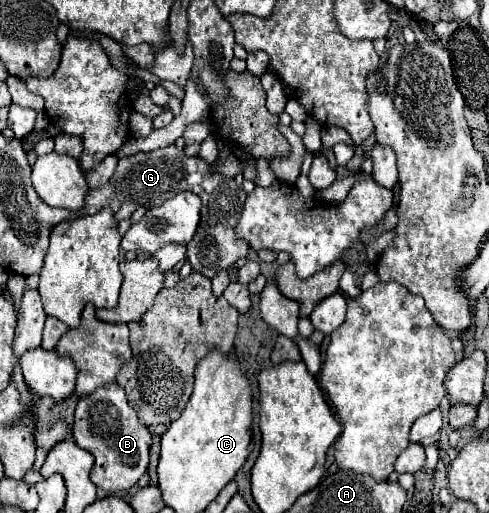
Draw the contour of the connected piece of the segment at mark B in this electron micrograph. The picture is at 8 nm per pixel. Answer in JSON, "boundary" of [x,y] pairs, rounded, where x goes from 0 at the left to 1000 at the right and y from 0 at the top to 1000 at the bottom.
{"boundary":[[[239,745],[202,756],[157,784],[149,854],[166,873],[182,877],[194,889],[186,936],[219,963],[268,955],[280,936],[301,920],[309,842],[297,827],[280,819],[276,799],[260,784],[256,760]]]}

